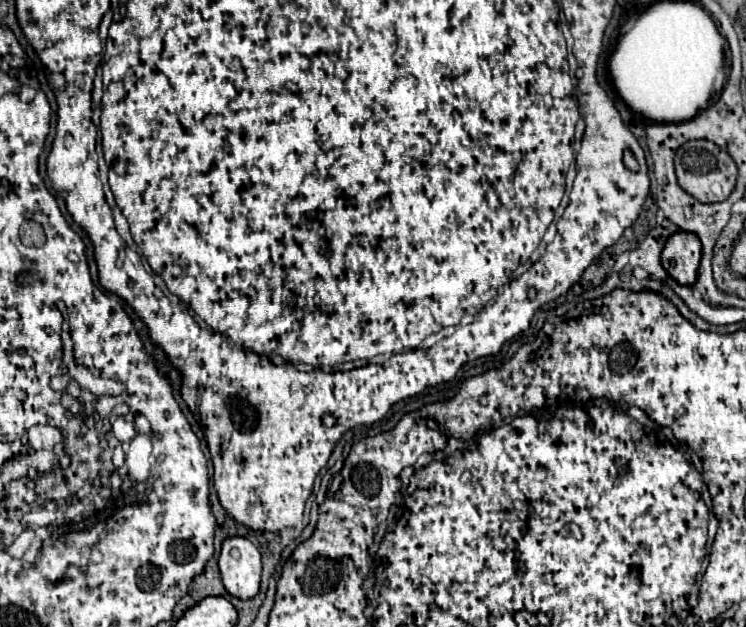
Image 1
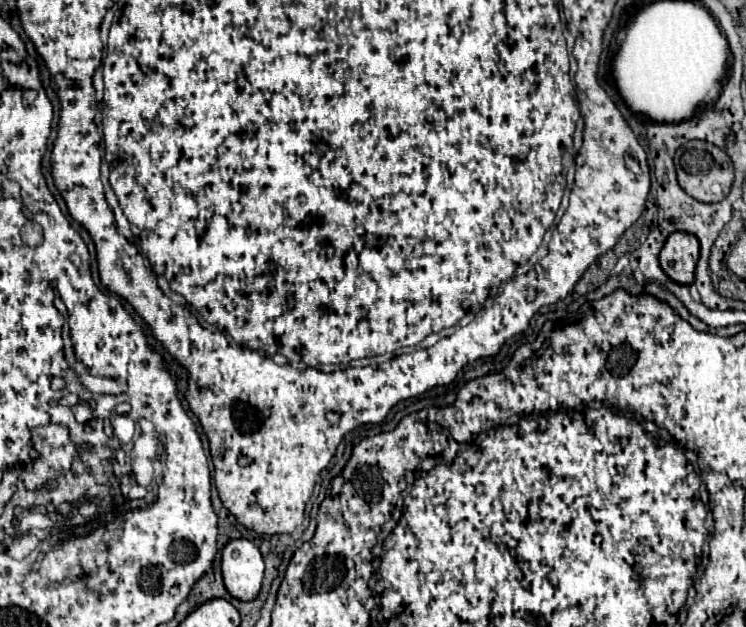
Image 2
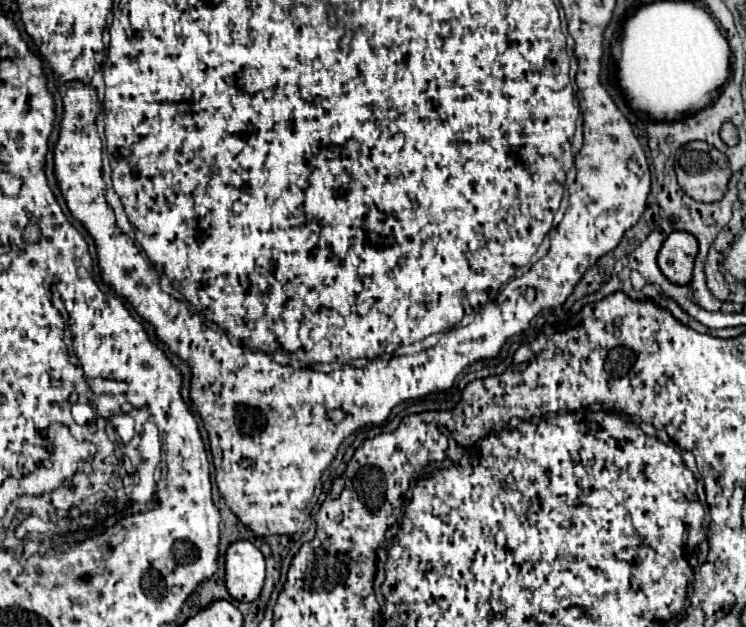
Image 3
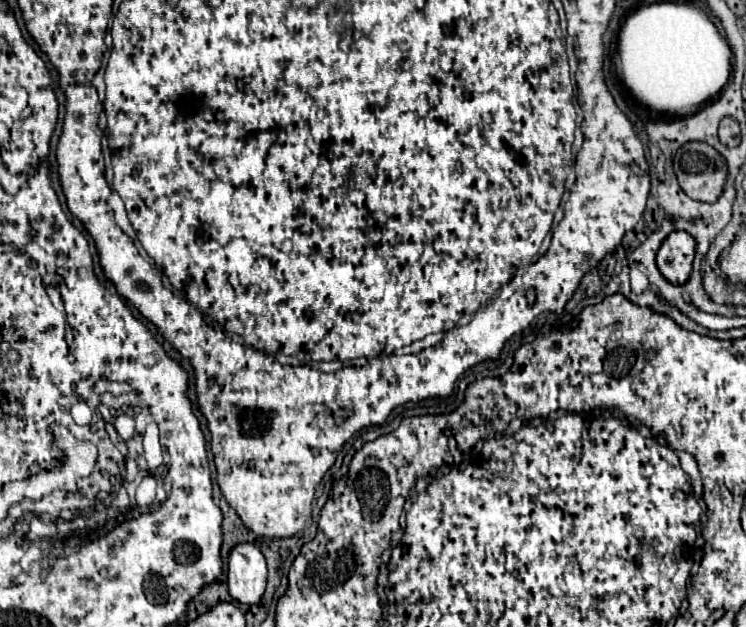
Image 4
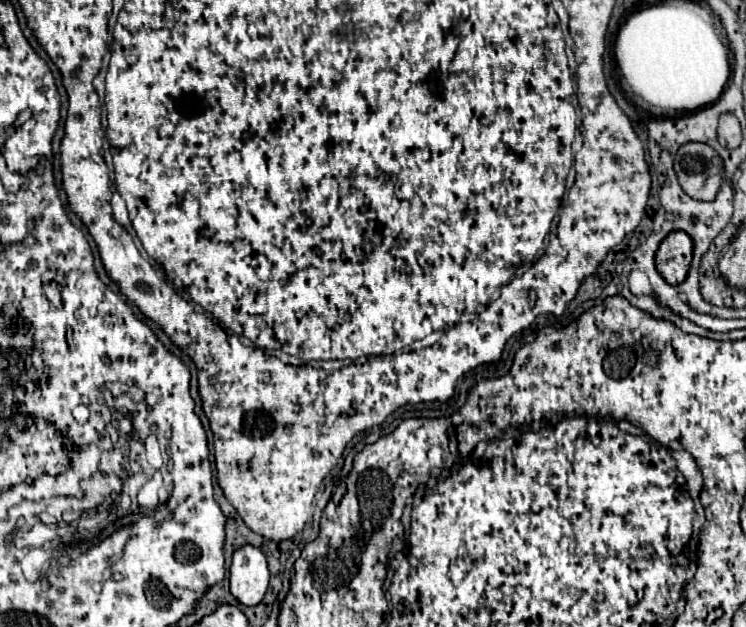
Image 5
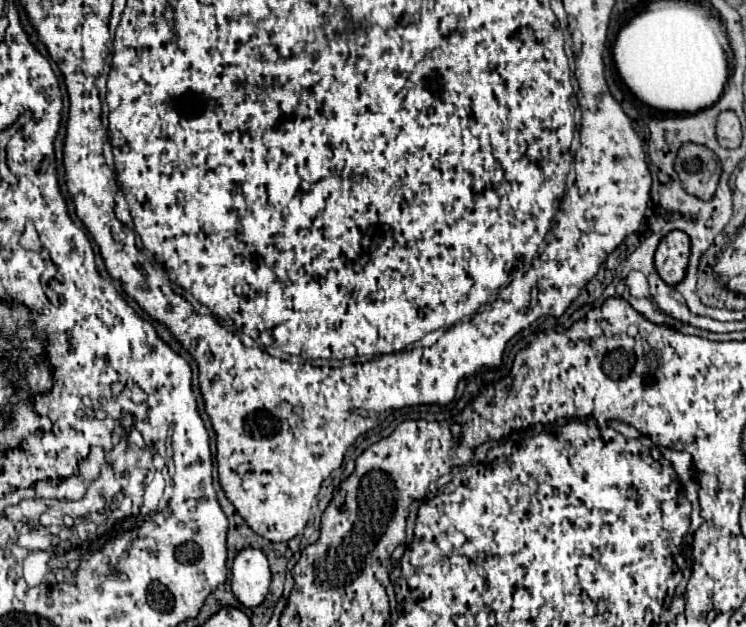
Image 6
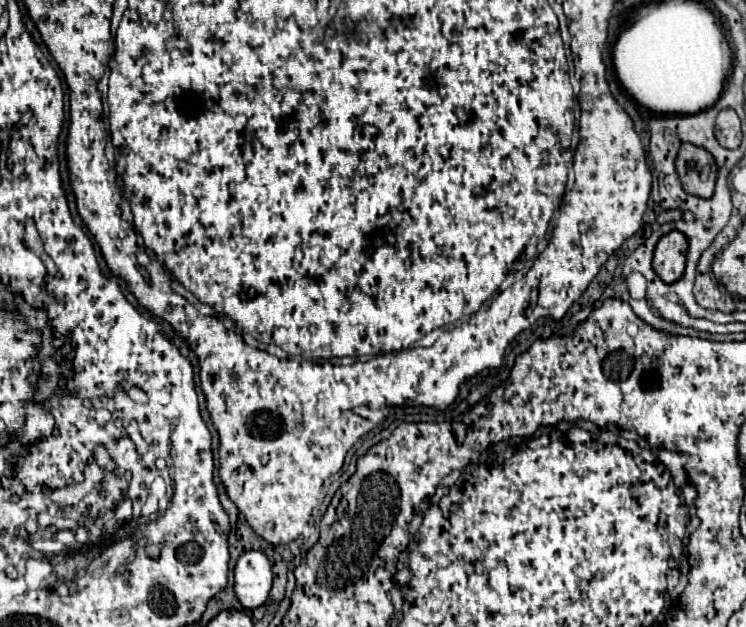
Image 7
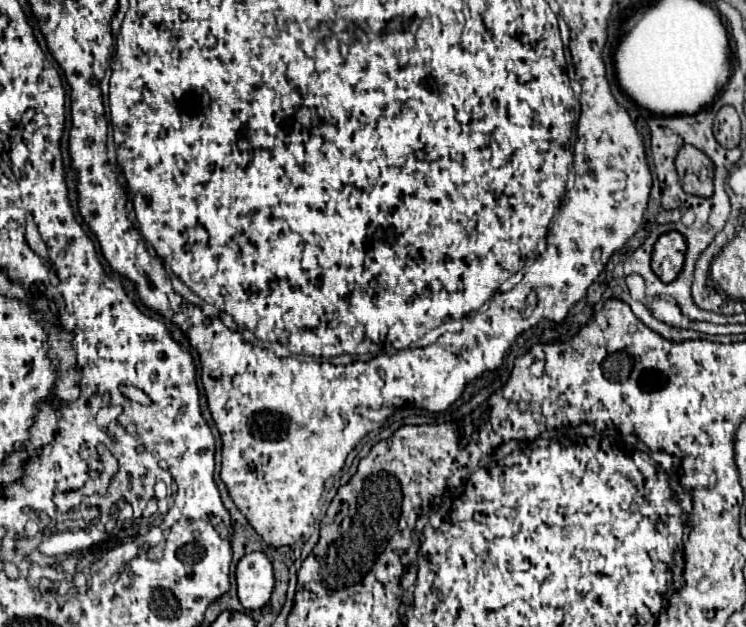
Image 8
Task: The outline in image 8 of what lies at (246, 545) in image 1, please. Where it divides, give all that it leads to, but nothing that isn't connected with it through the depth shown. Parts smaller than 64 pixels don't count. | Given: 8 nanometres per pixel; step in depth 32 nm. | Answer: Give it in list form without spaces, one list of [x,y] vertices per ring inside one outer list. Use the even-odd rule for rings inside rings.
[[[262,552],[244,554],[236,566],[238,600],[246,610],[262,608],[274,590],[274,572]]]

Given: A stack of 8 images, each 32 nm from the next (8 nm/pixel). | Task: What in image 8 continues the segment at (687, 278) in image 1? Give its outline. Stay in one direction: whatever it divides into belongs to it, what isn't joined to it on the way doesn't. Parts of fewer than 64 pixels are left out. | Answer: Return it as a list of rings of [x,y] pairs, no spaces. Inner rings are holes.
[[[672,230],[658,238],[652,254],[652,270],[662,282],[672,282],[678,278],[684,266],[686,254],[686,240],[680,232]]]

